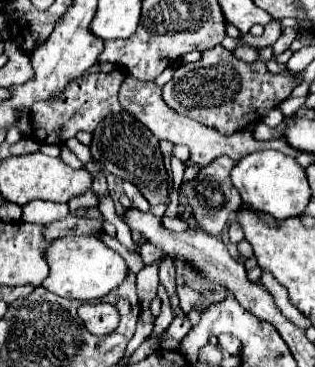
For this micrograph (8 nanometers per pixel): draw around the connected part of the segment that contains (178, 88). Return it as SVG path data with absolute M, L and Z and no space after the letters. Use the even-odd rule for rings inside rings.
M217 45L203 51L199 61L185 63L175 69L173 79L163 87L163 99L173 111L181 115L211 125L221 133L235 133L251 123L257 123L265 113L285 101L297 83L299 81L289 73L273 75L267 71L265 63L245 63L223 45Z

